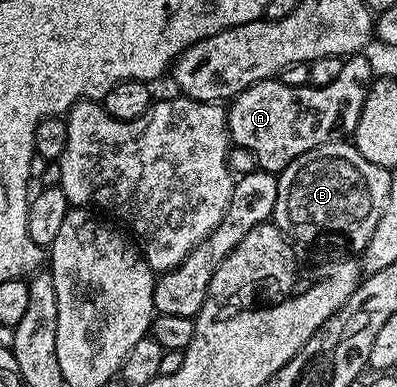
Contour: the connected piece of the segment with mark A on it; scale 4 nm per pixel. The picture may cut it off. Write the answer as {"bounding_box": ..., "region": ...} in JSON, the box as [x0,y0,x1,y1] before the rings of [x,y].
{"bounding_box":[228,53,375,175],"region":[[[368,53],[348,55],[343,72],[326,86],[288,87],[280,80],[251,84],[228,103],[229,140],[234,147],[242,146],[253,154],[258,167],[278,175],[303,152],[319,148],[334,140],[348,139],[359,124],[367,92],[375,77]]]}

